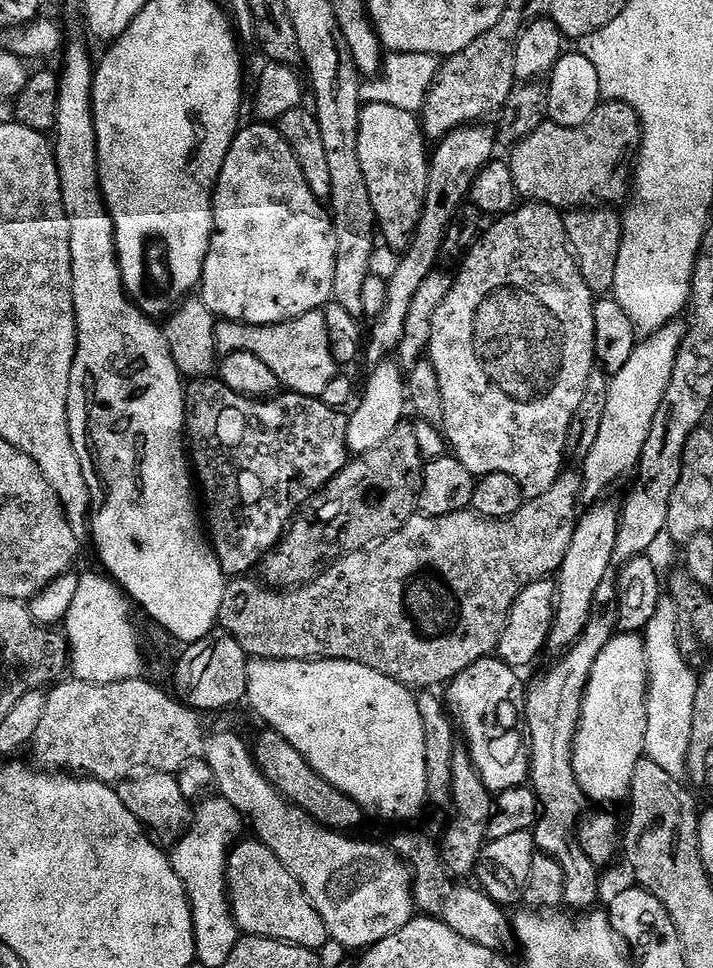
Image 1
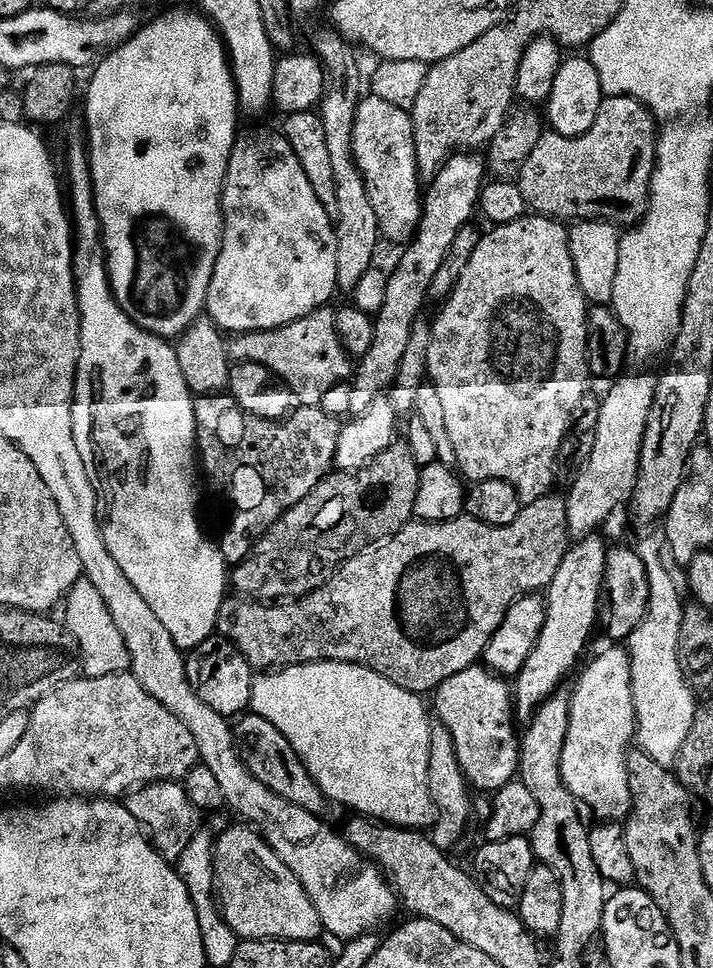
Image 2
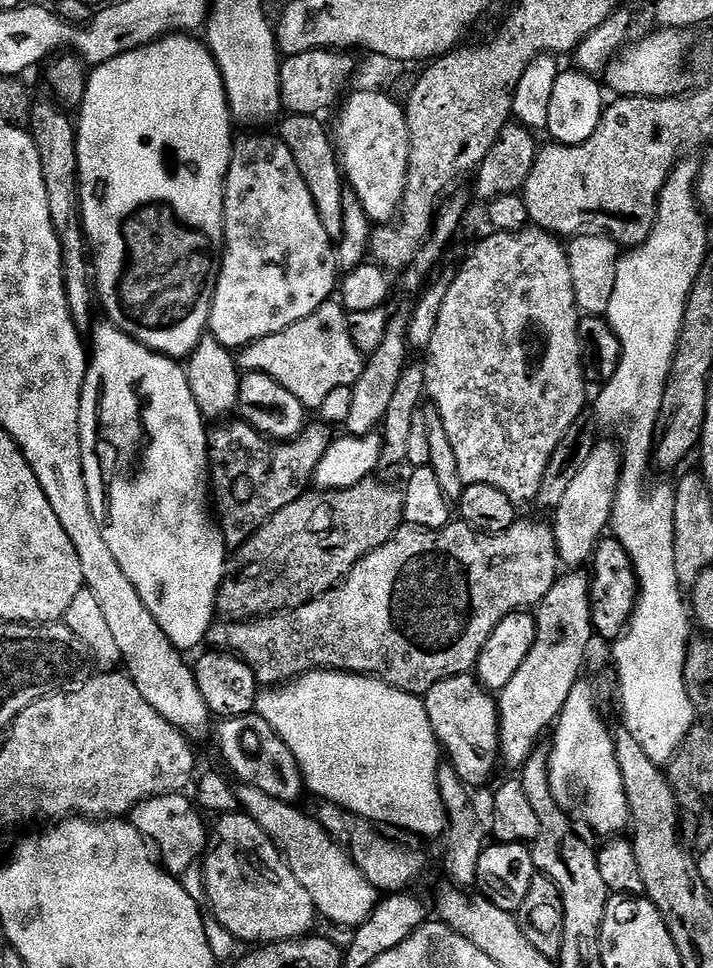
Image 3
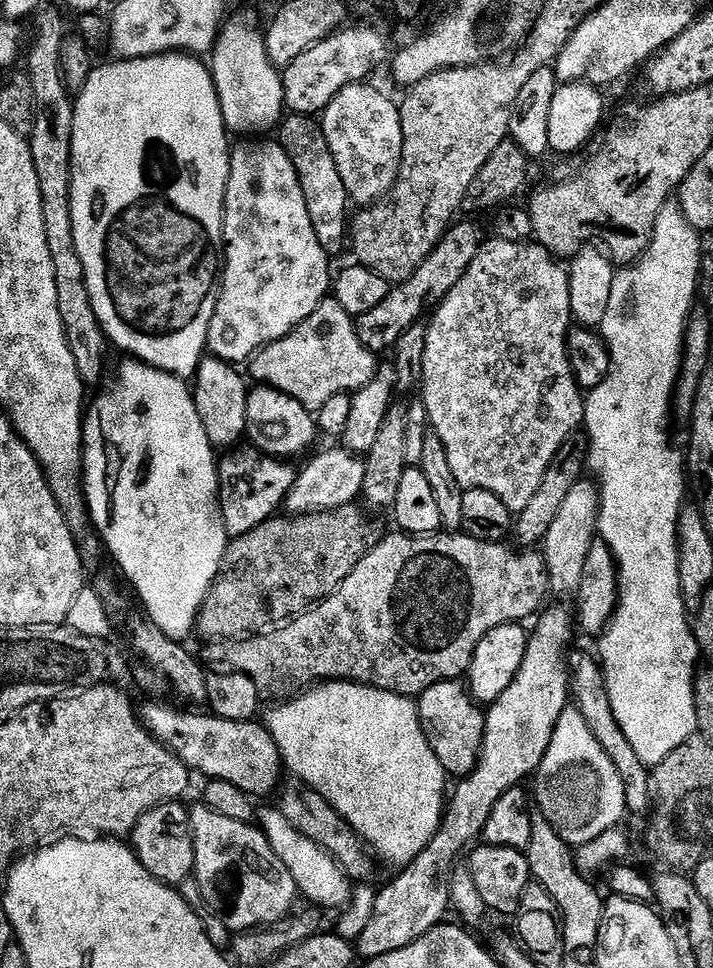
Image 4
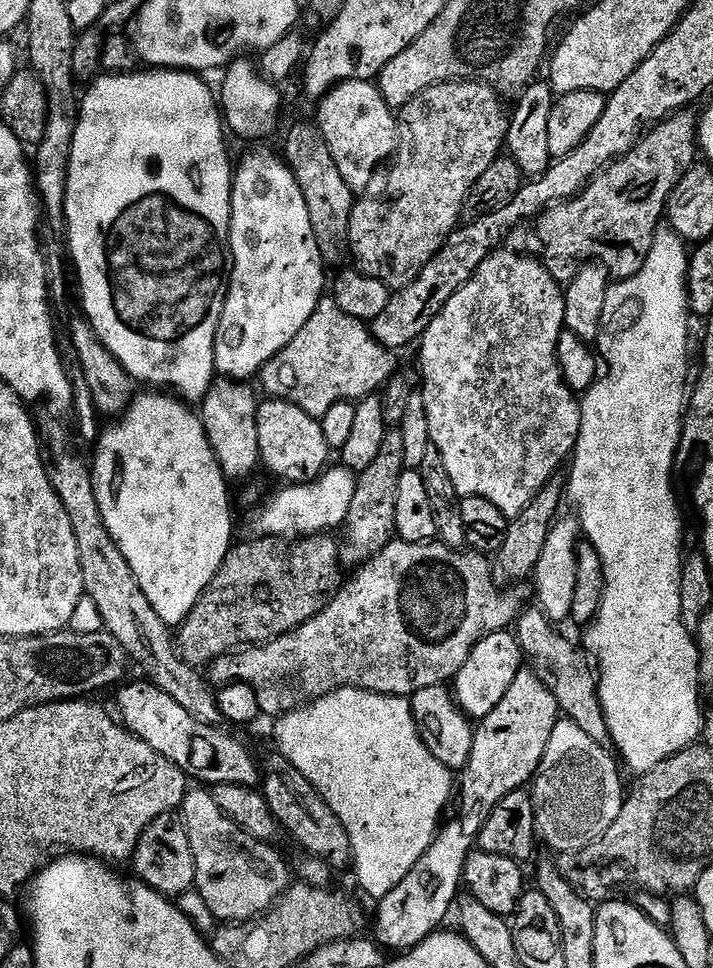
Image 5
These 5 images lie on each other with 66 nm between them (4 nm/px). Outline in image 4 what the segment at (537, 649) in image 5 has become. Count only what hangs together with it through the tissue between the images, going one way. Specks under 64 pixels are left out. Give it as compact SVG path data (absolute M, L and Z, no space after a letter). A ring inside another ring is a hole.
M573 651L570 664L570 696L574 707L582 714L582 718L586 718L586 726L590 726L590 734L598 738L598 746L602 746L602 750L606 750L606 755L610 757L610 762L614 762L614 770L618 770L618 778L622 778L622 786L626 790L628 812L647 813L653 807L650 768L640 761L638 754L634 754L634 746L626 742L626 734L622 734L618 718L614 718L614 706L610 706L604 674L599 663L593 657L591 660L590 657Z

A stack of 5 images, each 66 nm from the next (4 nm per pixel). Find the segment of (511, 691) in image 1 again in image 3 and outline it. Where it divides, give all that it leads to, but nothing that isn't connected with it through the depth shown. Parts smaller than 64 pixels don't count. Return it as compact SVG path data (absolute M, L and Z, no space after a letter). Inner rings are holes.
M465 674L454 678L442 678L438 686L430 686L428 692L422 696L426 706L426 714L430 718L430 726L436 735L436 741L440 743L443 755L447 763L458 770L458 776L462 782L466 782L469 788L479 790L488 779L496 772L496 763L501 763L500 754L500 710L498 700L493 693L489 692L475 675Z

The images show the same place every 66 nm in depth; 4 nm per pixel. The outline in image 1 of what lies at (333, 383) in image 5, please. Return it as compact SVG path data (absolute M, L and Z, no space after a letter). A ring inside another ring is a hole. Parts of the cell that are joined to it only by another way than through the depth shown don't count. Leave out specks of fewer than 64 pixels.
M323 311L307 312L293 320L281 324L243 324L233 320L220 320L214 334L217 357L245 352L254 354L261 362L266 362L278 378L281 389L297 392L303 396L317 398L334 382L338 375L338 365L334 354L330 354L330 338L326 335L326 318Z

